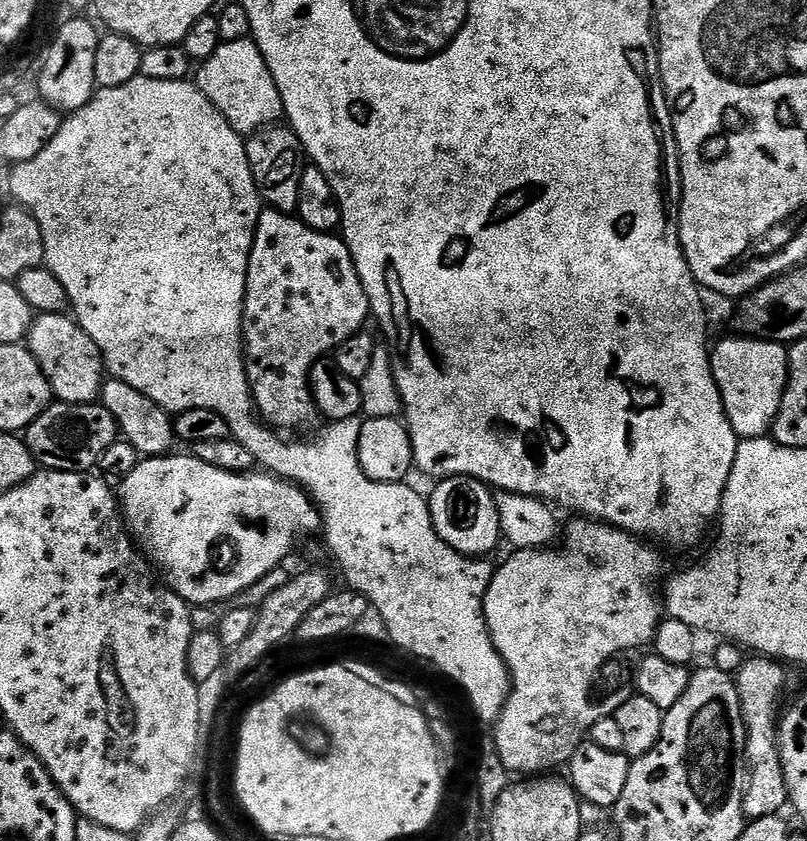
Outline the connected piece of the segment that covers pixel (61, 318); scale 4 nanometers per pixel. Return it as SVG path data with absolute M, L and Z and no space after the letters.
M58 312L37 315L28 329L26 347L38 362L57 401L66 404L91 404L99 401L100 390L106 379L104 360L90 334L86 334L86 330L82 330L71 315Z

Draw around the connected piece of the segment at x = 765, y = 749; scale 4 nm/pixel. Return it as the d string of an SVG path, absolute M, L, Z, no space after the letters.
M759 654L745 659L743 664L734 673L738 698L742 706L744 715L744 725L746 726L746 754L748 755L748 789L744 795L744 815L749 821L761 820L767 816L780 816L783 808L786 809L790 804L786 778L782 770L780 761L780 746L778 743L778 725L782 715L782 703L780 704L780 695L784 692L784 687L788 684L789 669L779 660L771 659Z

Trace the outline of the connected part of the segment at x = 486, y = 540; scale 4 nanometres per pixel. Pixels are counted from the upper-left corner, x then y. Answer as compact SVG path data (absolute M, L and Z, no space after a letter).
M446 476L427 497L432 527L456 552L473 558L484 558L502 544L498 510L493 489L472 476Z

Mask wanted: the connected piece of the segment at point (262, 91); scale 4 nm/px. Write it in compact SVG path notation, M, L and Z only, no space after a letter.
M255 40L222 42L199 68L194 76L196 87L206 94L206 98L210 98L210 102L228 119L235 132L251 134L285 119L282 94L278 94L278 86Z

